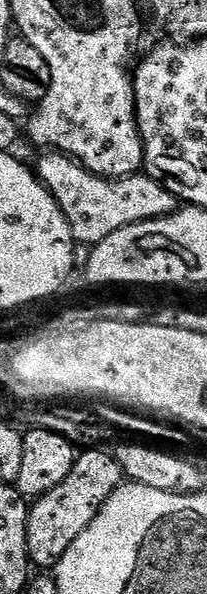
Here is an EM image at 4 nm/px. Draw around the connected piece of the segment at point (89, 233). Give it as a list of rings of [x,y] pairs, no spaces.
[[[45,152],[42,155],[35,165],[35,173],[59,204],[73,233],[74,243],[86,242],[86,247],[92,248],[107,240],[111,232],[119,232],[119,228],[152,218],[165,218],[179,209],[178,198],[144,173],[132,174],[129,178],[101,178],[66,154]]]

